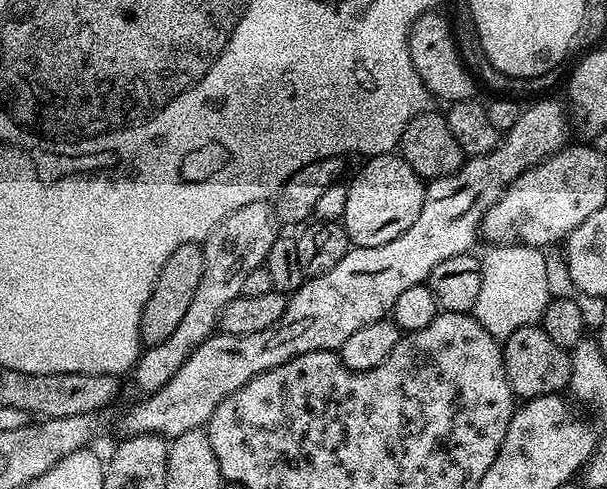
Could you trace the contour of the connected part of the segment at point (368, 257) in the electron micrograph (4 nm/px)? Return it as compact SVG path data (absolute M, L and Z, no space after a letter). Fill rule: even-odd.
M540 99L533 107L525 106L518 121L514 121L512 128L503 132L500 142L490 153L471 156L454 173L431 180L425 186L422 213L418 213L418 221L414 221L414 225L410 225L406 233L394 237L394 241L386 241L386 245L352 247L346 253L346 257L342 257L342 261L338 261L338 265L330 269L330 273L305 278L303 285L287 296L288 304L282 317L277 323L270 325L270 329L262 329L262 333L245 335L213 333L209 339L202 341L202 345L198 345L198 349L194 349L190 357L186 357L182 369L178 369L178 373L174 373L174 377L170 377L170 381L166 381L162 389L141 398L139 400L141 403L125 413L123 434L159 435L171 441L190 429L204 427L221 401L230 397L230 393L242 389L246 381L258 377L258 373L266 373L302 353L336 351L342 345L342 341L348 340L356 330L362 329L362 325L370 325L370 321L391 316L392 306L394 301L398 301L399 295L410 289L410 285L425 282L434 265L442 265L442 261L450 257L467 255L473 250L472 246L480 235L480 222L518 176L526 173L526 169L558 153L563 147L569 146L570 115L565 104L561 100L560 103L556 99Z

